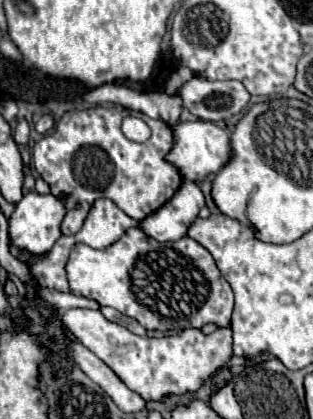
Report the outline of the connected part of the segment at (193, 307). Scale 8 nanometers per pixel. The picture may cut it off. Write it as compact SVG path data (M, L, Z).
M130 228L124 236L104 250L76 244L68 264L70 292L112 306L120 314L136 318L146 330L184 330L202 328L208 322L228 326L234 296L232 288L214 264L212 254L194 238L184 236L176 242L158 242L142 228Z

